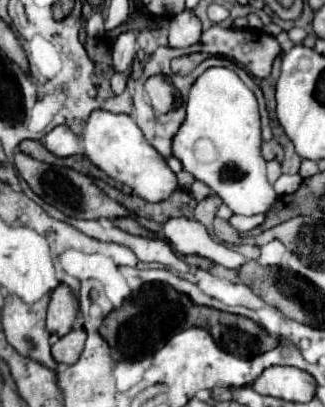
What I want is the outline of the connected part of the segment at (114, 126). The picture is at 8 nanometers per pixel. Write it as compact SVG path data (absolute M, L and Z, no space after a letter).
M97 109L89 115L87 125L83 129L83 145L85 155L109 177L115 181L121 181L133 189L135 195L139 195L145 201L157 203L169 195L169 191L177 189L175 173L163 163L163 157L155 147L149 145L143 131L137 127L135 119L131 115L117 115L111 111Z

